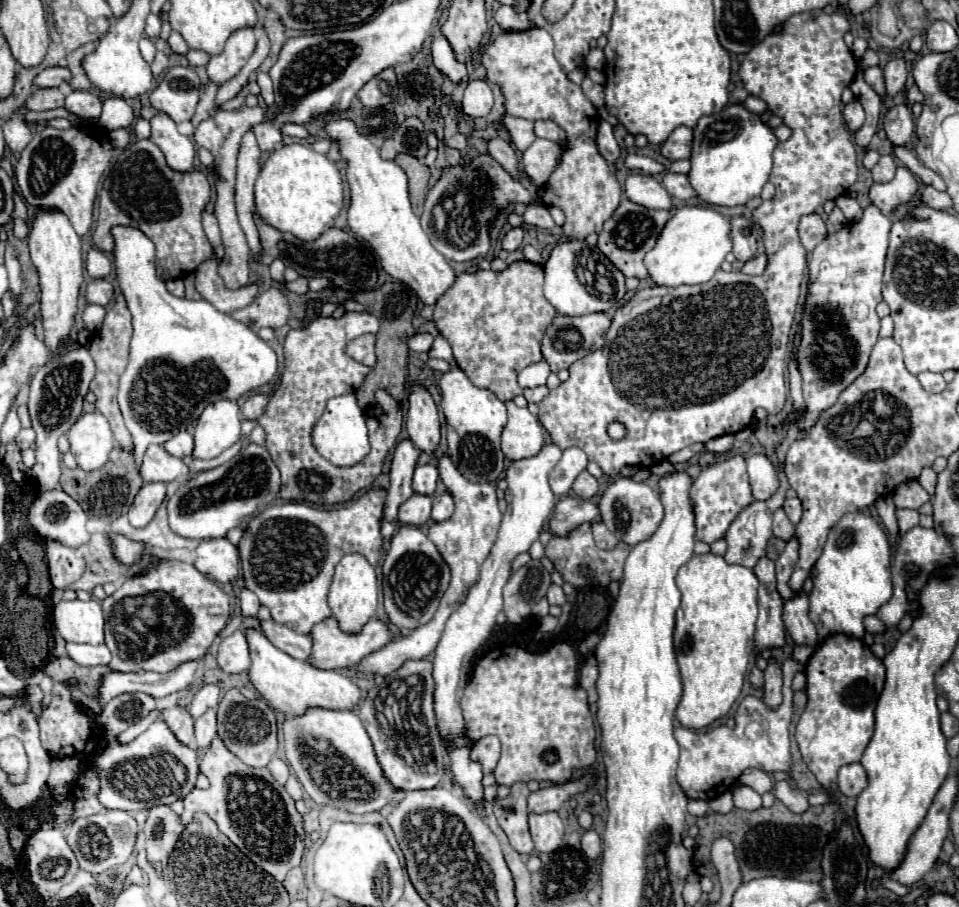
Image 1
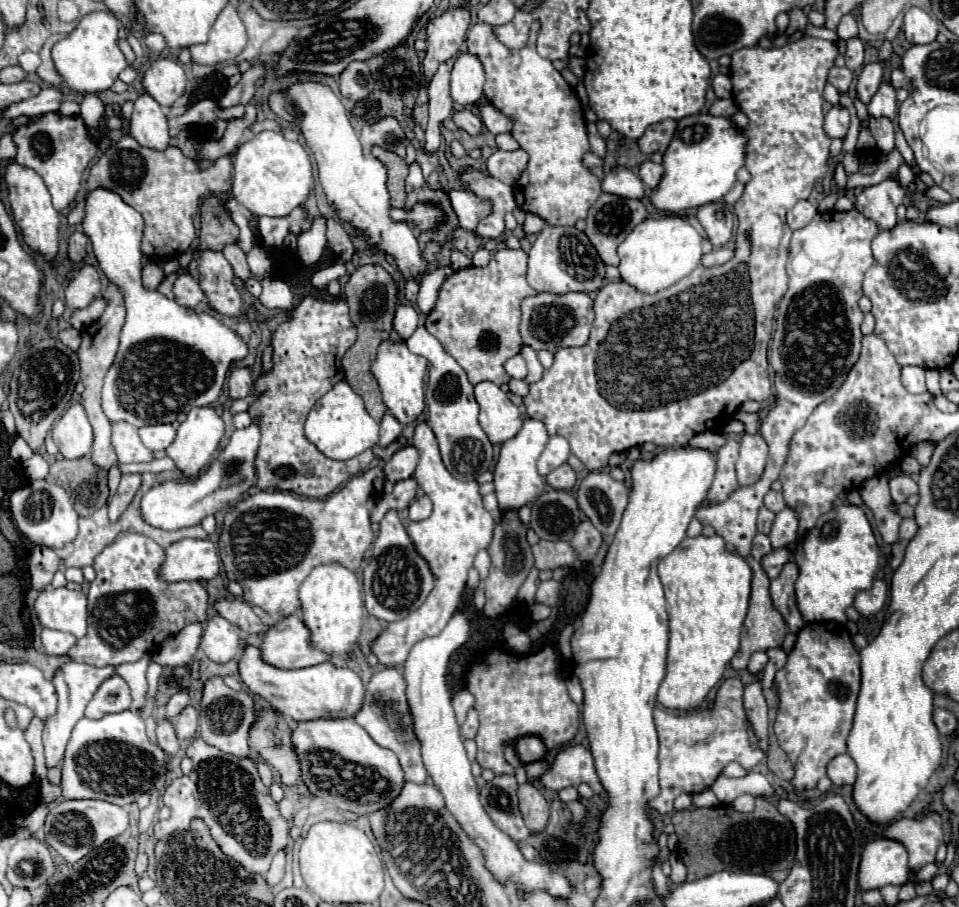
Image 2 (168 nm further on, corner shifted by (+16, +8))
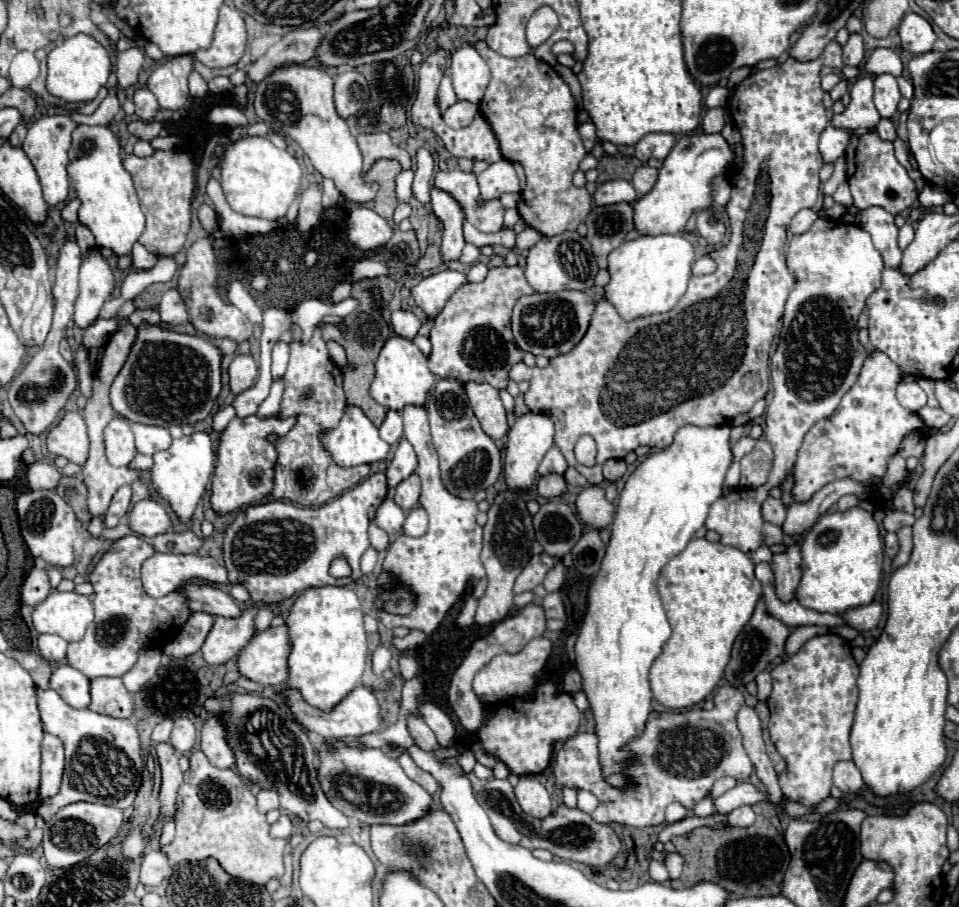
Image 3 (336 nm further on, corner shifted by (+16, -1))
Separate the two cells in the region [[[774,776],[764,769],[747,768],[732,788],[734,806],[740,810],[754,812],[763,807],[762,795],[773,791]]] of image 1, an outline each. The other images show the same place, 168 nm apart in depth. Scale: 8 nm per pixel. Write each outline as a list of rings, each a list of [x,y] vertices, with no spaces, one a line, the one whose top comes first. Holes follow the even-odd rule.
[[[747,768],[739,778],[738,783],[752,788],[756,793],[764,795],[765,792],[773,791],[774,776],[765,772],[764,769]]]
[[[738,783],[732,788],[732,797],[734,806],[740,810],[754,812],[754,810],[763,807],[762,795],[742,783]]]

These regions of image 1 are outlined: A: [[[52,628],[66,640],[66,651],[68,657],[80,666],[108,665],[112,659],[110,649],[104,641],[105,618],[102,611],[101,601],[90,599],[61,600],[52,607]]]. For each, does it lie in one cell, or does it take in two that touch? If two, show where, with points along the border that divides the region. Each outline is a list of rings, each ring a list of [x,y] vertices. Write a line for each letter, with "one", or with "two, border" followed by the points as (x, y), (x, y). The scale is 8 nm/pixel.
A: two, border (67, 643), (86, 643), (104, 643)

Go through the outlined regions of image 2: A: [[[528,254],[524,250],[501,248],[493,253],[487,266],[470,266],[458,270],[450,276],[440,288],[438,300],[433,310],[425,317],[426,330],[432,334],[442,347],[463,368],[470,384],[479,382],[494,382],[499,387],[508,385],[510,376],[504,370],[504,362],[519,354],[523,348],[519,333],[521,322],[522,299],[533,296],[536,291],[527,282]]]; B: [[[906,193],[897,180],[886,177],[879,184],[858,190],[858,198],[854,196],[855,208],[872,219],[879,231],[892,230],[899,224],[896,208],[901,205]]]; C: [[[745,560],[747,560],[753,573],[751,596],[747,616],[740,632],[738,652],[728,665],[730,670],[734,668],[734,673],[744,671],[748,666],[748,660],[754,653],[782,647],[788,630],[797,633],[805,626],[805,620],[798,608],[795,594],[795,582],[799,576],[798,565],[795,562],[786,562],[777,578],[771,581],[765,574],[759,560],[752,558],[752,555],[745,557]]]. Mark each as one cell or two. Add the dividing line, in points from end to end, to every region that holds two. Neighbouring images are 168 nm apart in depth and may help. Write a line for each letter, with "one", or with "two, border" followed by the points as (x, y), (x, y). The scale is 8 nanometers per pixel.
A: one
B: one
C: two, border (771, 581), (768, 589), (769, 596), (788, 629)

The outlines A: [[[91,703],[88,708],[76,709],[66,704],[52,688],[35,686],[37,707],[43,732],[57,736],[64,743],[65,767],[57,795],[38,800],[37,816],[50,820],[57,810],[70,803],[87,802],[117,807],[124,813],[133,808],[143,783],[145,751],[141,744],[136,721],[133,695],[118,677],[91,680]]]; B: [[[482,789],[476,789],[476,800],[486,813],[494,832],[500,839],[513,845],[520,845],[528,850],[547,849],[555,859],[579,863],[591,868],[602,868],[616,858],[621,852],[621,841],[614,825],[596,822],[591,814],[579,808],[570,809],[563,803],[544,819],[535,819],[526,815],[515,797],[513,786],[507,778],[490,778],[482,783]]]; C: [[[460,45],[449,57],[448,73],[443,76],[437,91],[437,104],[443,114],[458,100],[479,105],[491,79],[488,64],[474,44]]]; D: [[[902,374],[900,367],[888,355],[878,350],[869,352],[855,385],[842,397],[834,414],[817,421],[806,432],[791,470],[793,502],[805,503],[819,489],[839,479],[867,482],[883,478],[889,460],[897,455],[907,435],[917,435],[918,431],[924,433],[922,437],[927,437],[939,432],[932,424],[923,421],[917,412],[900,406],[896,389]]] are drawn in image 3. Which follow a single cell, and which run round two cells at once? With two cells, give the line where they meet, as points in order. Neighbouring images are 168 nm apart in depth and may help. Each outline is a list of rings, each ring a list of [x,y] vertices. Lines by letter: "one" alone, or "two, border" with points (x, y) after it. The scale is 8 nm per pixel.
A: two, border (86, 708), (109, 716), (133, 719)
B: one
C: two, border (448, 73), (455, 95), (459, 99)
D: one

